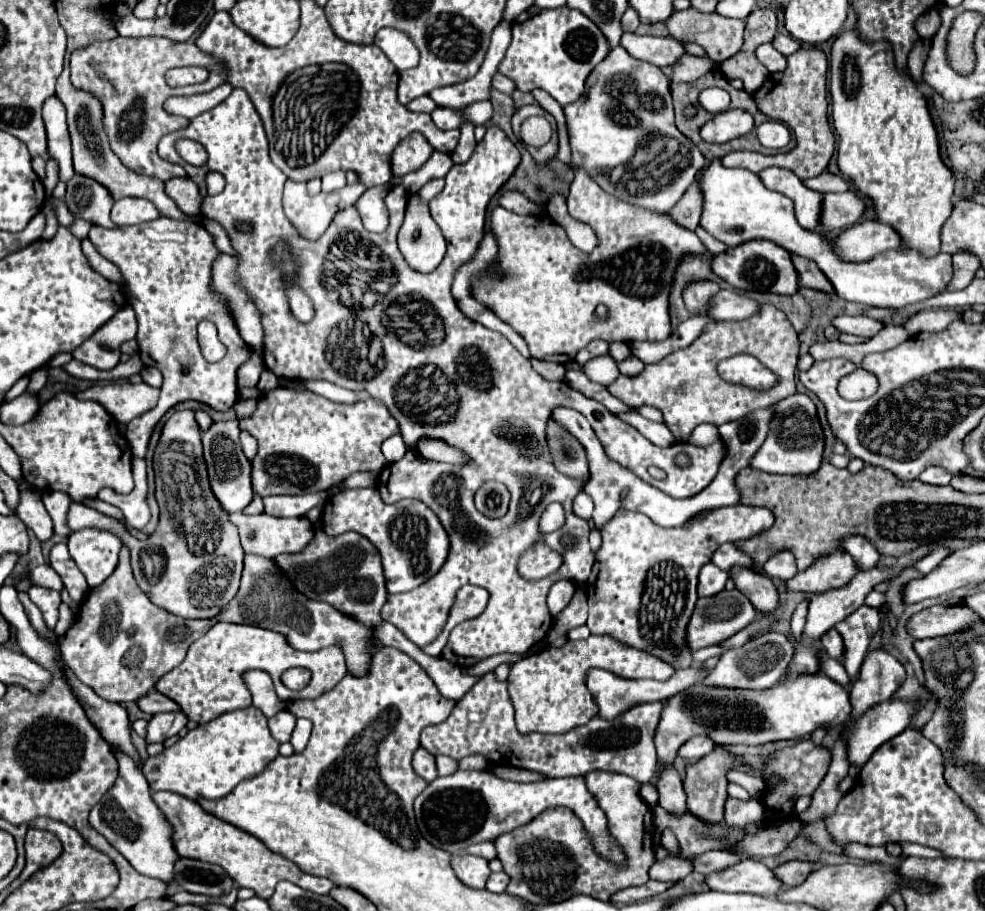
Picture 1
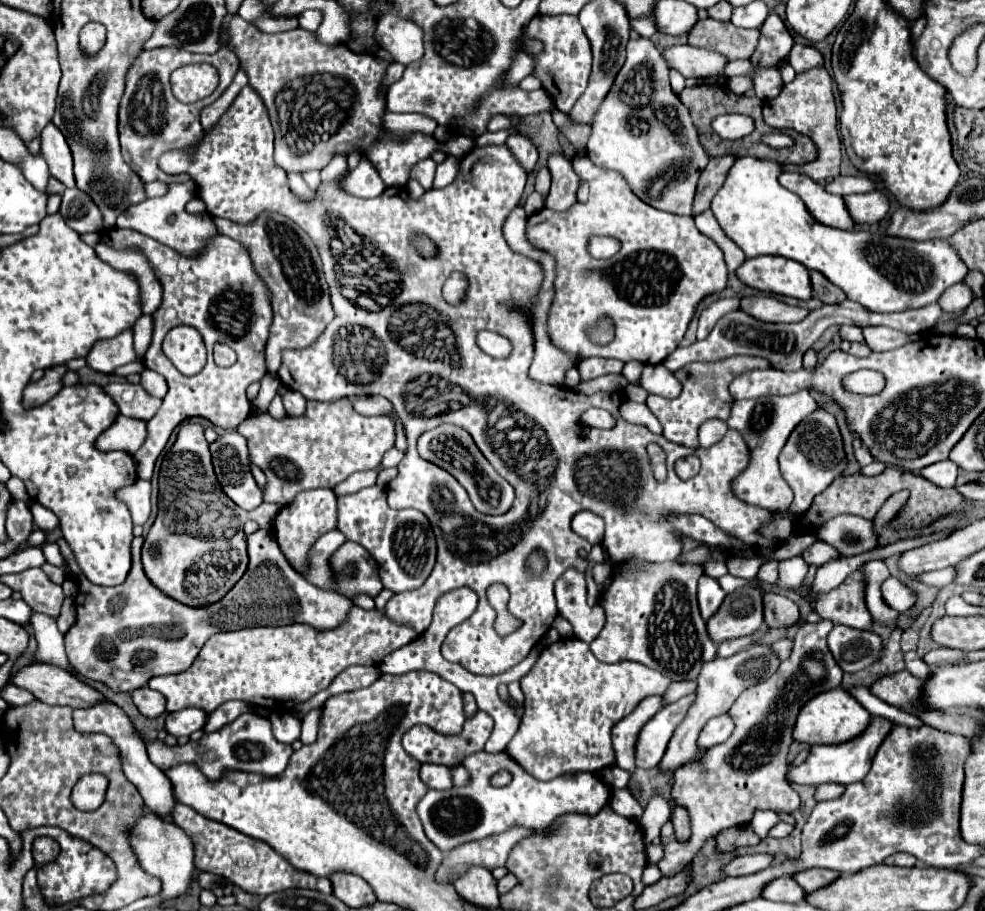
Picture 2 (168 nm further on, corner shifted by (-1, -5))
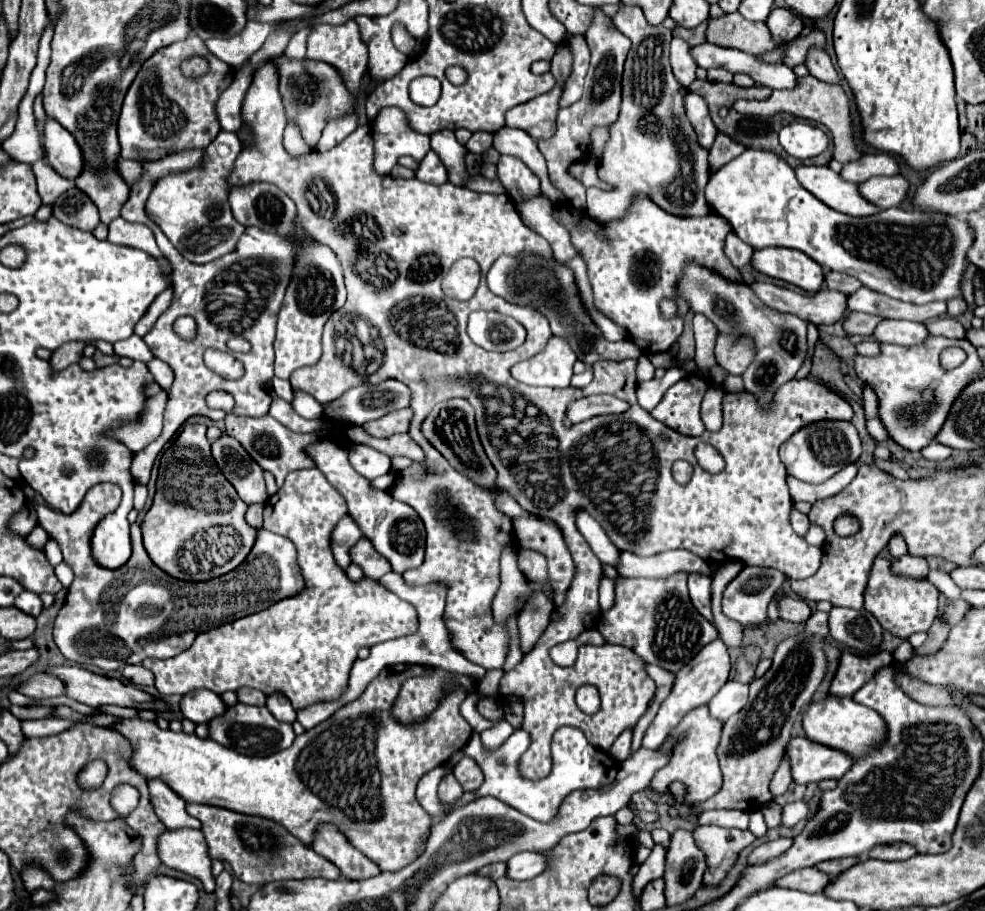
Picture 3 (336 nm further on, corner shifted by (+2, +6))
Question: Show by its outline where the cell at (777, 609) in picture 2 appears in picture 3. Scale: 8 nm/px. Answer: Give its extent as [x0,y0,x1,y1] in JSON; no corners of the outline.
[779,596,811,622]

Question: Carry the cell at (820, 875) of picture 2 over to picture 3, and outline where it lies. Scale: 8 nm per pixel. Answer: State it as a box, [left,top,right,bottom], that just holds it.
[817,858,861,876]

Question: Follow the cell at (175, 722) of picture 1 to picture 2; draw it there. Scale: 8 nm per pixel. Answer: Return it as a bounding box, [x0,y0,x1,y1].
[164,709,208,737]

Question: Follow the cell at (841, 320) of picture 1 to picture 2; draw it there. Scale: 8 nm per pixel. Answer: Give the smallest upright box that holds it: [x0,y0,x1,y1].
[862,327,908,351]

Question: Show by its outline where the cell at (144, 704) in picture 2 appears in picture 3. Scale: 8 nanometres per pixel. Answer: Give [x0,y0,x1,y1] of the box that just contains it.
[121,664,153,686]

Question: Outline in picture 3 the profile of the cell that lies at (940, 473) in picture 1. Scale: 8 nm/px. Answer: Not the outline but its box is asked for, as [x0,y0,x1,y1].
[921,442,951,462]

